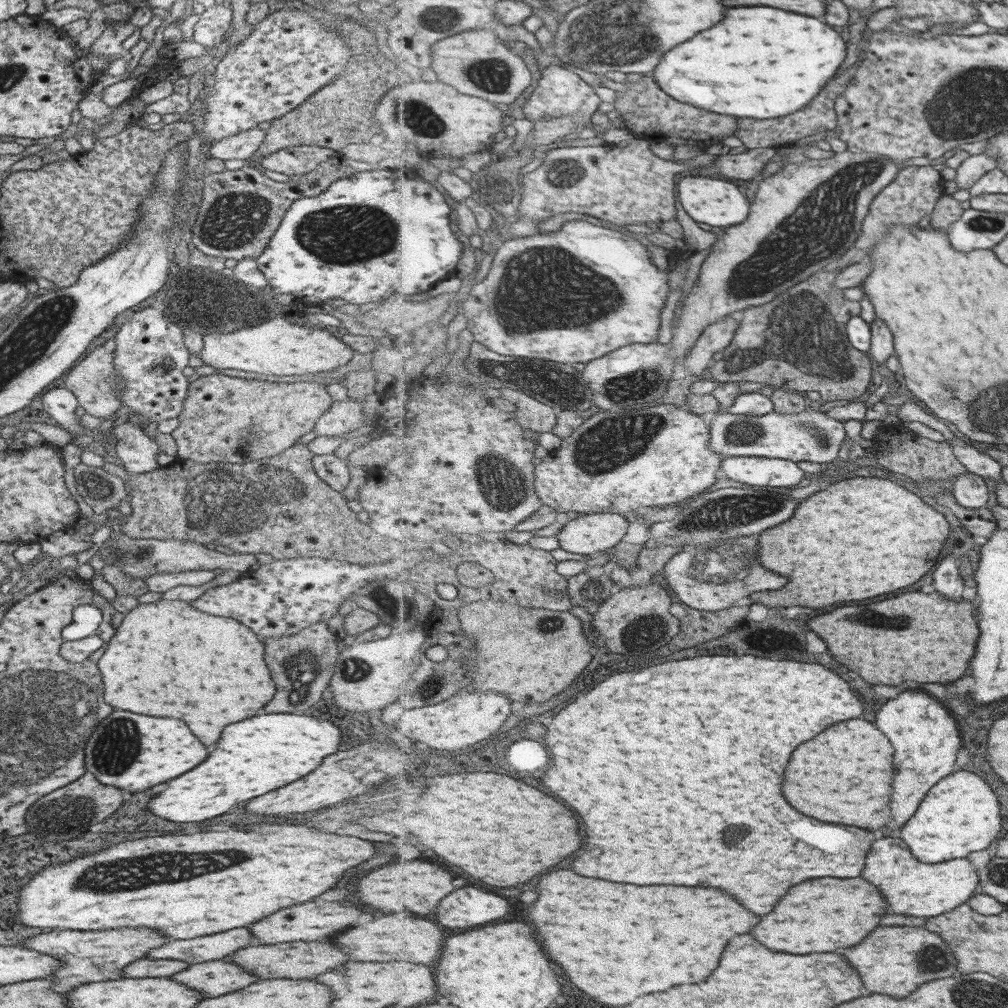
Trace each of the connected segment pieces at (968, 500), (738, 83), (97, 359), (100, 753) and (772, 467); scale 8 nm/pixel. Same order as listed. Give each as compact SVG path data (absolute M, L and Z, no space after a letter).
M966 472L953 483L953 495L965 508L983 508L989 502L988 482L982 476Z
M745 6L745 8L729 8L725 20L705 32L689 40L689 44L681 44L669 50L661 64L653 71L657 84L669 96L717 112L739 118L781 118L793 114L807 106L821 88L835 76L845 60L845 40L843 36L823 24L817 18L769 8L769 6Z
M103 344L95 347L91 353L85 355L85 358L77 364L69 374L65 376L63 386L73 393L83 410L94 416L95 418L107 418L111 416L121 406L120 400L116 398L114 390L120 383L119 377L114 374L115 367L113 367L114 350L107 353Z
M111 711L94 727L84 744L84 770L105 786L143 792L195 768L205 756L207 748L193 738L181 720Z
M730 457L723 459L720 472L739 484L755 487L785 488L797 486L805 471L796 462L768 457Z

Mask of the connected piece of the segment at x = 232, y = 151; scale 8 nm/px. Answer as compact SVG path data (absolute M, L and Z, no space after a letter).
M253 127L225 138L220 138L212 142L207 152L213 158L219 160L242 160L247 162L251 158L255 158L255 152L262 143L264 131Z

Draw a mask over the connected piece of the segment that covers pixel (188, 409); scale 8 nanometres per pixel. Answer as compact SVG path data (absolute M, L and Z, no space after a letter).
M219 372L211 376L194 377L189 382L183 408L179 416L176 416L179 424L170 432L177 447L175 456L177 461L200 462L204 468L225 463L234 466L250 465L261 459L269 459L293 447L295 440L312 430L314 422L331 403L326 386L320 386L315 379L289 384L257 378L231 378Z

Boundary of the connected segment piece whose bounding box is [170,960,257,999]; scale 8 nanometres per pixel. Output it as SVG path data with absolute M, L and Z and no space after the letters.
M212 960L189 964L187 968L170 977L178 983L203 992L205 999L209 996L221 996L225 992L241 990L257 980L257 976L243 972L241 966L225 960Z

